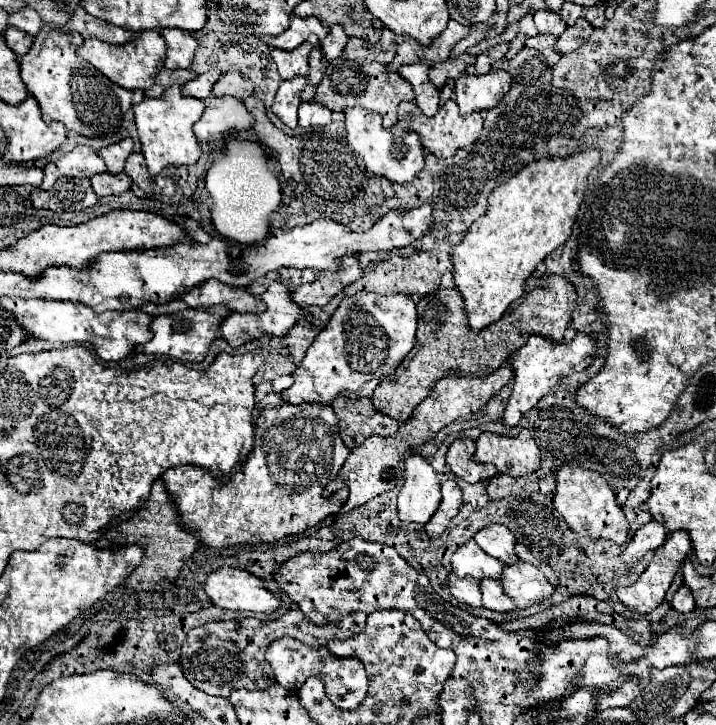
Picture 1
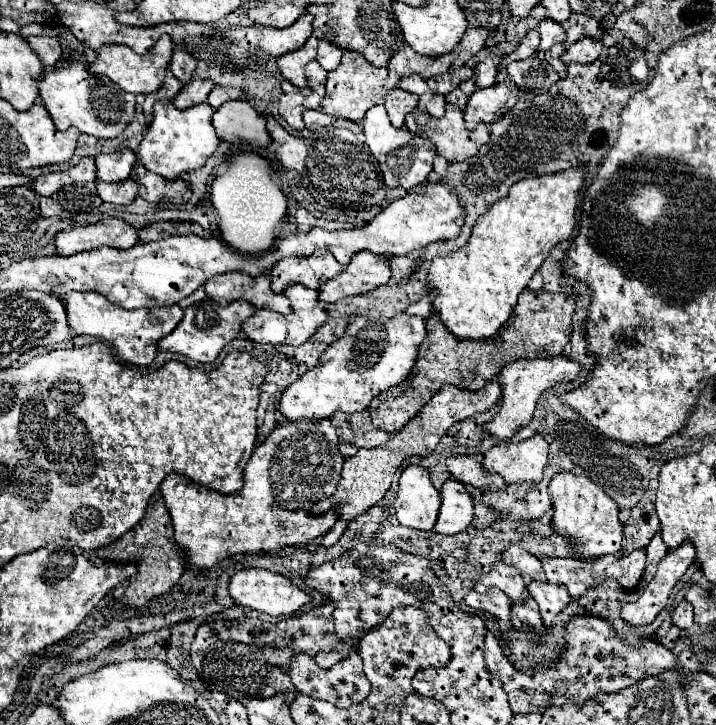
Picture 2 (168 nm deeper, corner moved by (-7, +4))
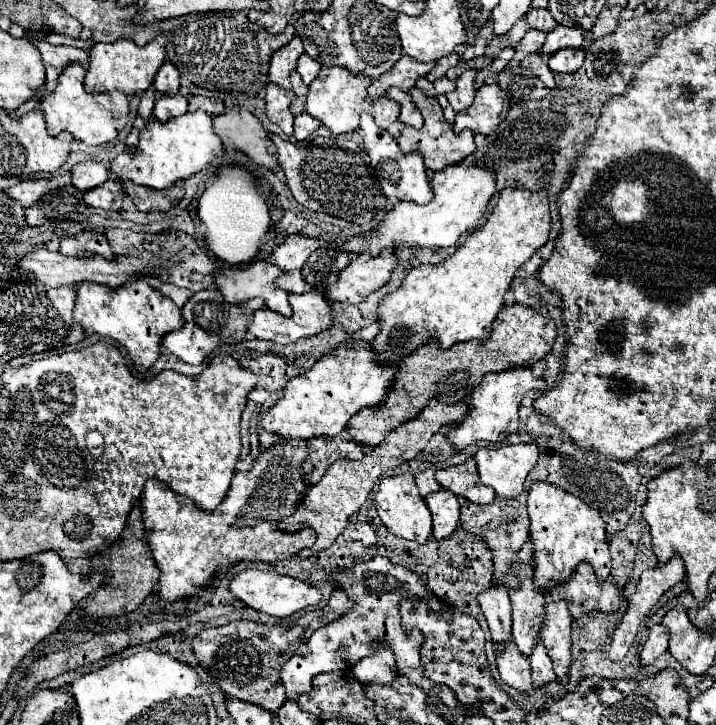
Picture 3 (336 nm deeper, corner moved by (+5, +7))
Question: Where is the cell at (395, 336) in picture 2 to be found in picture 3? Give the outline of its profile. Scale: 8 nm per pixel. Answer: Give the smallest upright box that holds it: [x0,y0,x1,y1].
[262,339,396,439]

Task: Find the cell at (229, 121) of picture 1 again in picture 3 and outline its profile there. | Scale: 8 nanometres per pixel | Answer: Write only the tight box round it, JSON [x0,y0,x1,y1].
[212,111,278,169]

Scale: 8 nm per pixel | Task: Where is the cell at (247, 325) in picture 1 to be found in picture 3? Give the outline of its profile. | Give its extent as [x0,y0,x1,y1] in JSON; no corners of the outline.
[248,293,334,345]

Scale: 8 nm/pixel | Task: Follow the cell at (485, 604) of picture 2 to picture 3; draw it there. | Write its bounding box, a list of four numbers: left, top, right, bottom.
[496,641,532,693]

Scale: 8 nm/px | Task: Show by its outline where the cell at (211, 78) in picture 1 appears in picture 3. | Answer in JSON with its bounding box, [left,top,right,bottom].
[154,95,188,123]

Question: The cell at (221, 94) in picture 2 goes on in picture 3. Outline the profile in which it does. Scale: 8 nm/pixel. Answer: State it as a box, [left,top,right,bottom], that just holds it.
[188,97,224,115]

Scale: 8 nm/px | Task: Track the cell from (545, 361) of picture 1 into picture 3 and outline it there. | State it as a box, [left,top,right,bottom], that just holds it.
[448,367,544,451]

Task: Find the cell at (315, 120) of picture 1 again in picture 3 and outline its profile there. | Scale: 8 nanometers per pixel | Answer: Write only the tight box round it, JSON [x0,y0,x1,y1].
[294,113,320,143]

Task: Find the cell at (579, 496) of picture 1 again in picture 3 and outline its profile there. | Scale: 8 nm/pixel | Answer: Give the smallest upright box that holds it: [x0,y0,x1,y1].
[528,481,610,593]

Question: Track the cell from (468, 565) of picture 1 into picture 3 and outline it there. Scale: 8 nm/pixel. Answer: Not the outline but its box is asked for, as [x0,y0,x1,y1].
[480,585,512,651]

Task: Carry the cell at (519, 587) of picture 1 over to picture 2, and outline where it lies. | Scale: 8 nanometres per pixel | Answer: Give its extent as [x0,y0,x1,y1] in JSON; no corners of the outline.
[528,580,570,628]

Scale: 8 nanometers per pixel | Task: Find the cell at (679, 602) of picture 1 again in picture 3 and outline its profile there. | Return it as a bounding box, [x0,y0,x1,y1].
[640,625,668,667]

